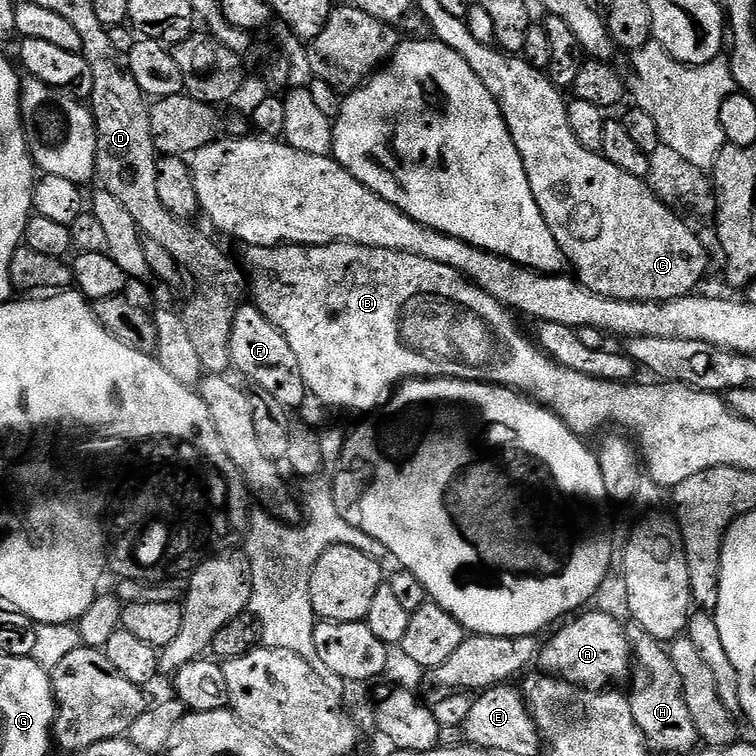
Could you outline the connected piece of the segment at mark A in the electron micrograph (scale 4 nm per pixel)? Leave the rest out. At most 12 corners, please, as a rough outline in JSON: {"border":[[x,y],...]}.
{"border":[[581,611],[543,641],[538,664],[604,690],[633,675],[628,628]]}

